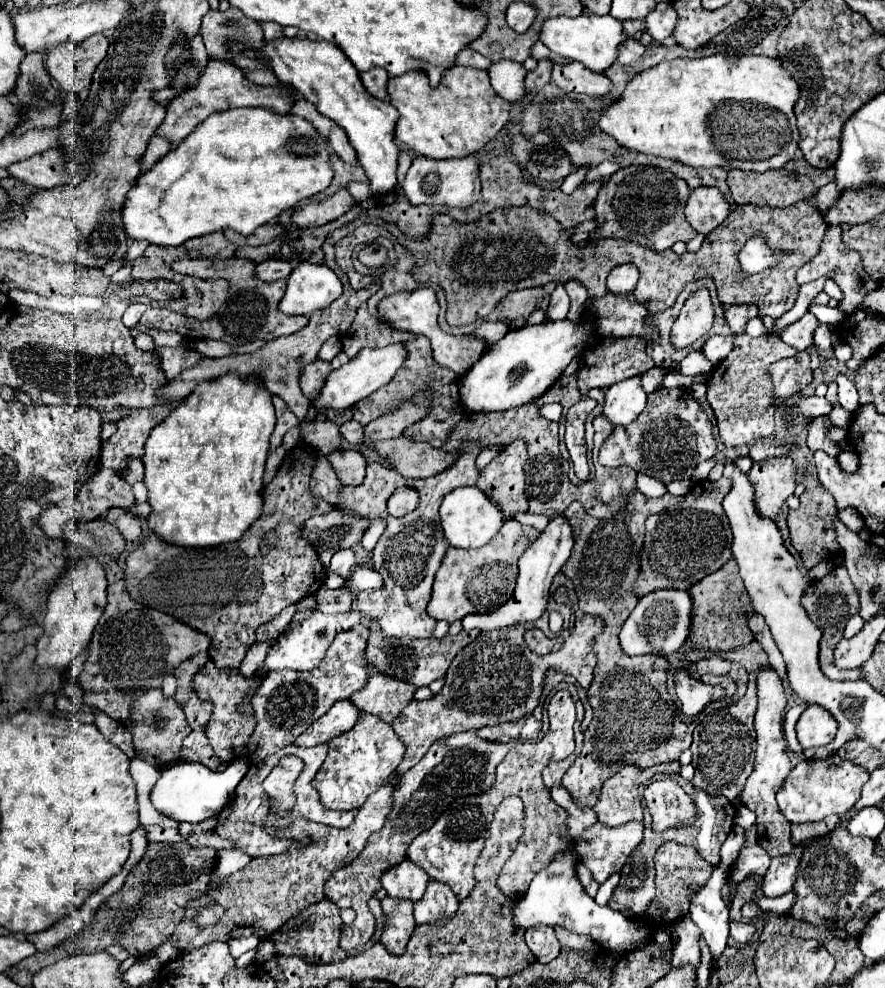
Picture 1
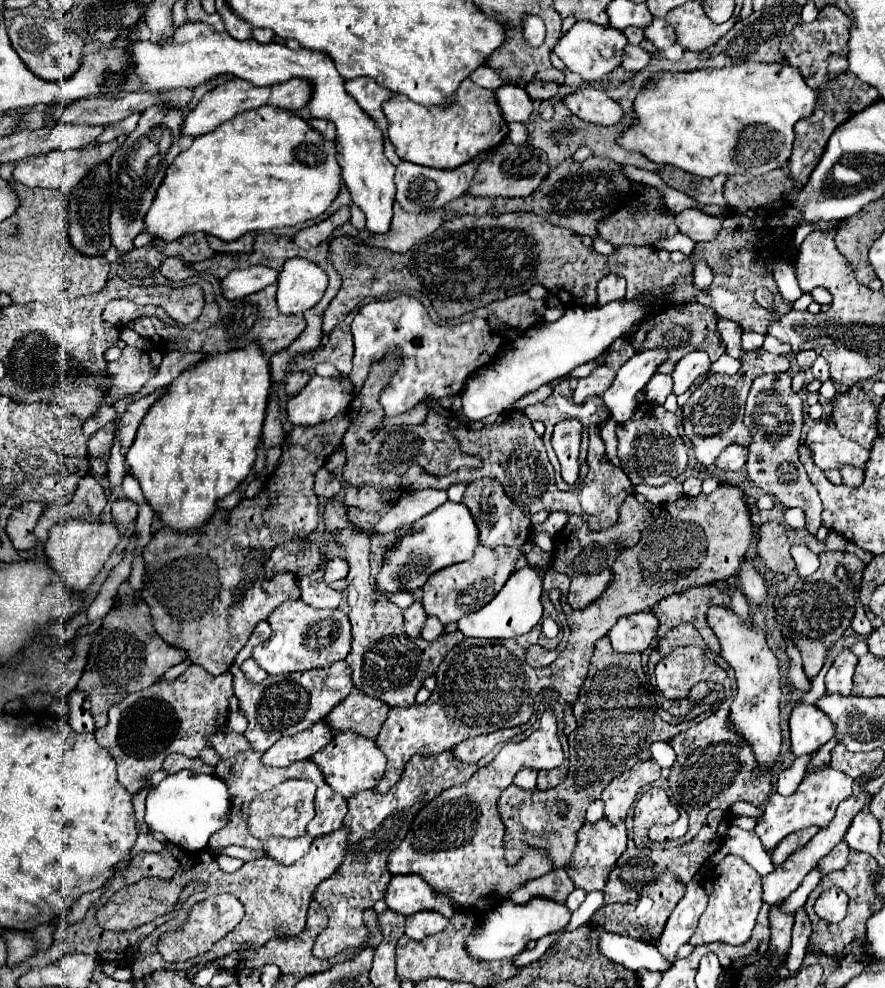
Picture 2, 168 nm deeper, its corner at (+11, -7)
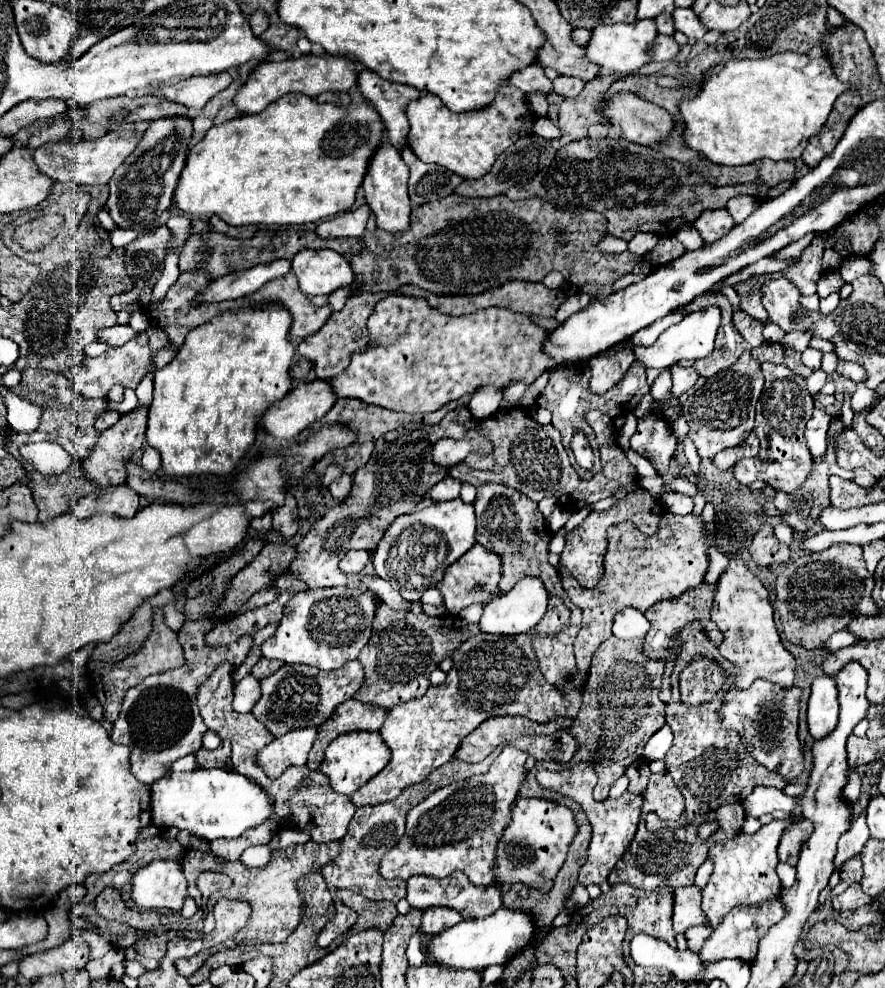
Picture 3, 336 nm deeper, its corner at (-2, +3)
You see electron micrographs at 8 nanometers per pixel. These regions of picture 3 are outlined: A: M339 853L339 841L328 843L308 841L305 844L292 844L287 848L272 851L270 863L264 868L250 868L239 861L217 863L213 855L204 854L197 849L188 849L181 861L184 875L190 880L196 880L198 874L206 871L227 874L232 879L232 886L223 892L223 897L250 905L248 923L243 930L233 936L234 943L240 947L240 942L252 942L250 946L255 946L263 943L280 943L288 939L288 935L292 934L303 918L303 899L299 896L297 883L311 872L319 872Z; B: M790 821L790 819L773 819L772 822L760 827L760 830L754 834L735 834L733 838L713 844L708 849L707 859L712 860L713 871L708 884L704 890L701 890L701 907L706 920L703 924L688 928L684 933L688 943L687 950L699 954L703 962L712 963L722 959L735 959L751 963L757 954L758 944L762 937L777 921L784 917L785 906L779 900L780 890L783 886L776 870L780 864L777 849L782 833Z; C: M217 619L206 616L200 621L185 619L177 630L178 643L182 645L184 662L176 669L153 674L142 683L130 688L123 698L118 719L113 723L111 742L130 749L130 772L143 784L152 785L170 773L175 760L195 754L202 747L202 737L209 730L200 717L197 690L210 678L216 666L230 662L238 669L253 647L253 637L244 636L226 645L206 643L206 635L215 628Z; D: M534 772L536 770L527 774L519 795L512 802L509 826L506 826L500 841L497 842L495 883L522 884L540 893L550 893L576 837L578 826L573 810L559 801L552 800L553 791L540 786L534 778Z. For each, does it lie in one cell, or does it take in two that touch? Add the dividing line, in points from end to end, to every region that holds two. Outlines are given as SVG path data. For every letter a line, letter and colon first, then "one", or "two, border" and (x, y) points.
A: one
B: two, border (778, 897), (776, 896), (760, 903), (740, 904), (732, 907), (709, 934), (699, 953)
C: one
D: two, border (519, 795), (541, 796), (550, 799)

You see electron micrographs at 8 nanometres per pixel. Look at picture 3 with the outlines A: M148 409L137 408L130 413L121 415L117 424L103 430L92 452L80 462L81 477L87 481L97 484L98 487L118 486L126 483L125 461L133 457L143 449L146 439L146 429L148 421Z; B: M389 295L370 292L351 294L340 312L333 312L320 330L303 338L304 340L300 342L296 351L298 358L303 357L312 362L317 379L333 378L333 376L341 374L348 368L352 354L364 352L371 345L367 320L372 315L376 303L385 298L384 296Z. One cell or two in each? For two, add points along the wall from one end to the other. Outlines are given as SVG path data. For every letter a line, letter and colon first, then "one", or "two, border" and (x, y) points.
A: one
B: one

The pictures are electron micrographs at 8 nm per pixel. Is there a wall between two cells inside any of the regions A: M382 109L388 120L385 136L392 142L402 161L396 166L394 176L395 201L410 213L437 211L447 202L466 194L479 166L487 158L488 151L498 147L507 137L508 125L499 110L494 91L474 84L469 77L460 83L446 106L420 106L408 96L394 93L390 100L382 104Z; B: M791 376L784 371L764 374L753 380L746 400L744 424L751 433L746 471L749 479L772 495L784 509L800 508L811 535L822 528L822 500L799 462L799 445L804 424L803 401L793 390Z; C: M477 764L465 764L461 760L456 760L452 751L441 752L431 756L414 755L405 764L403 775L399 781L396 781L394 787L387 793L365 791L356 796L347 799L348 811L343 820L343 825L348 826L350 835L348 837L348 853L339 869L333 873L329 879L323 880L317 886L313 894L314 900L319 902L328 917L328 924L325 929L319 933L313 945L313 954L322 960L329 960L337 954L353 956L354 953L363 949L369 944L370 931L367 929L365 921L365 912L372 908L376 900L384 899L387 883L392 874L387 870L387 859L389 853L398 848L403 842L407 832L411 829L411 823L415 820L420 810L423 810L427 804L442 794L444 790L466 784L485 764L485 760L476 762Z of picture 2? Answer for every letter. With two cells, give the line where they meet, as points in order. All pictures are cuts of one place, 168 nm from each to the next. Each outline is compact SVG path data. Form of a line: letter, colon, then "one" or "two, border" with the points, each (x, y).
A: two, border (487, 151), (479, 152), (466, 162), (450, 169), (402, 161)
B: one
C: one

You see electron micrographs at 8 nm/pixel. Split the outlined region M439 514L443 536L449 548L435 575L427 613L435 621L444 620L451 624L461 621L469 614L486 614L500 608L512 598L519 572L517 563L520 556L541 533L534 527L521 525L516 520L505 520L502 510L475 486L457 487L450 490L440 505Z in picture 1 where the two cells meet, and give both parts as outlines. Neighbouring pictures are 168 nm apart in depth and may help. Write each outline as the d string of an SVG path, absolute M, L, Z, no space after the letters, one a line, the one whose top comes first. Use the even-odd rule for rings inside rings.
M475 486L450 490L440 505L439 514L443 536L449 548L481 549L494 538L505 523L502 510Z
M505 520L494 538L481 549L448 548L433 581L427 613L435 621L444 620L451 624L469 614L486 614L500 608L512 598L520 556L539 535L541 533L534 527L521 525L516 520Z

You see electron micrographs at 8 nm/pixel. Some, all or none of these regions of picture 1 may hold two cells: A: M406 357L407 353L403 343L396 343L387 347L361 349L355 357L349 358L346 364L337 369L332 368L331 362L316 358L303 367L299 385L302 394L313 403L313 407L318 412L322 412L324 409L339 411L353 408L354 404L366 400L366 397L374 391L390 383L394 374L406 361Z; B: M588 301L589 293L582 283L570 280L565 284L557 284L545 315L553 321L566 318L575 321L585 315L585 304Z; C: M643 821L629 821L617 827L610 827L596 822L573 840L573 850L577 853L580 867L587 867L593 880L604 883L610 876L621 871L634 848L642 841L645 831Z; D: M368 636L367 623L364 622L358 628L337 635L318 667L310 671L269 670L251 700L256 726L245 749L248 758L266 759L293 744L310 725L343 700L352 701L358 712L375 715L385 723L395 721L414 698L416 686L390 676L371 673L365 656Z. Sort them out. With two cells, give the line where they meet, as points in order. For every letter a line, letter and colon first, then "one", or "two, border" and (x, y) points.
A: two, border (333, 369), (323, 380), (313, 402)
B: two, border (564, 284), (563, 289), (568, 298), (567, 317)
C: one
D: two, border (370, 672), (365, 685), (357, 690), (349, 699)

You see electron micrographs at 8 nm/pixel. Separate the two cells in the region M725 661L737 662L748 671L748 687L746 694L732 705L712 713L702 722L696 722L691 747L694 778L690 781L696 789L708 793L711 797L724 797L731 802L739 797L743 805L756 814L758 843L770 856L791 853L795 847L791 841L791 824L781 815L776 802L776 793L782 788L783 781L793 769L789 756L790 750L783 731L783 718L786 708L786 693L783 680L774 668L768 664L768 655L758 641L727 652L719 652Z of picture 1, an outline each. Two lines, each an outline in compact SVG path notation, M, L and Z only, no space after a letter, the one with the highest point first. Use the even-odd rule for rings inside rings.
M758 641L727 652L719 652L725 661L737 662L748 671L748 687L746 694L732 705L712 713L702 722L696 722L691 747L694 778L690 781L696 789L708 793L711 797L724 797L731 802L742 794L748 776L755 766L755 750L757 734L754 727L754 714L757 708L756 677L759 670L768 664L768 655Z
M765 666L759 670L757 683L757 708L754 714L754 727L757 734L757 747L755 750L755 766L752 774L748 776L742 794L739 798L743 805L756 814L756 827L758 828L758 843L770 856L791 853L795 847L791 841L791 824L781 815L776 802L776 793L782 788L783 781L793 769L789 756L790 750L783 731L783 718L786 708L786 693L783 680L774 668Z

